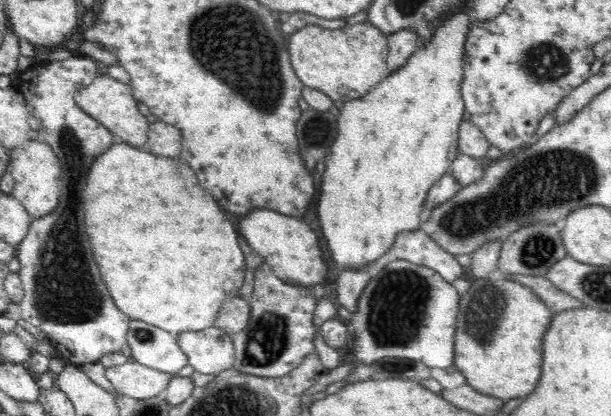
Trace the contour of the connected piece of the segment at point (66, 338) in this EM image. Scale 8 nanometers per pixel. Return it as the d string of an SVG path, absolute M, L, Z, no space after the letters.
M71 56L61 62L35 63L19 78L18 89L27 100L30 115L41 121L38 139L49 144L61 162L61 195L57 206L45 217L35 217L29 223L25 239L16 245L16 257L21 264L17 273L22 283L24 297L17 305L21 310L22 322L31 323L46 334L56 349L57 358L75 366L97 363L107 353L119 353L127 344L130 318L115 305L100 275L100 270L91 253L89 235L85 231L85 210L81 205L82 191L95 157L105 153L113 145L113 134L97 120L87 115L75 101L76 93L87 87L98 76L97 65L92 59Z

